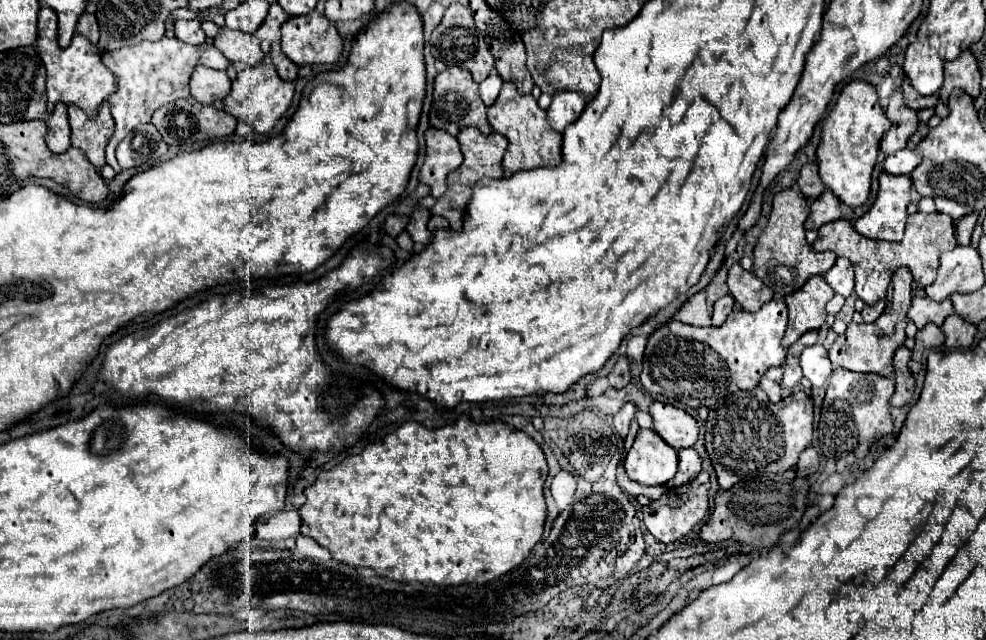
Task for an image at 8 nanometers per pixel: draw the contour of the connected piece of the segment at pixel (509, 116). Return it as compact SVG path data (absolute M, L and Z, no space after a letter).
M504 82L498 100L488 108L488 122L498 134L502 134L508 140L508 148L502 158L502 168L506 174L560 164L562 134L550 128L546 112L536 104L536 100L530 94L518 94L514 84Z

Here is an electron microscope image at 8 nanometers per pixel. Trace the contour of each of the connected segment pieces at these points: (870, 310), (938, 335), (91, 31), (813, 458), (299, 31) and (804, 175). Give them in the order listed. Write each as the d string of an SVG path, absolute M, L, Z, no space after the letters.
M880 300L878 304L874 304L874 306L864 306L862 308L862 318L864 318L864 322L874 322L882 312L884 312L884 306L886 306L886 300Z
M926 324L922 330L916 334L916 352L926 352L926 350L936 350L942 348L944 344L944 332L936 324Z
M82 14L76 26L76 34L86 36L92 44L98 42L98 22L94 18L94 14Z
M808 446L808 448L800 454L800 460L798 460L798 464L796 464L796 472L798 472L798 476L806 478L806 476L814 474L814 472L818 470L818 466L820 466L818 452L816 452L812 446Z
M316 10L290 18L282 26L280 44L282 52L298 66L334 64L342 54L342 38L334 22Z
M804 164L798 176L798 188L808 200L816 200L826 188L818 176L818 166L816 164Z

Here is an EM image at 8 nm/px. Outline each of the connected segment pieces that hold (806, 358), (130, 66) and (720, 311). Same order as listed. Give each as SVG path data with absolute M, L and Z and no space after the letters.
M814 344L810 348L804 348L804 352L800 356L800 366L802 366L804 376L812 382L814 388L824 386L824 382L832 374L830 358L828 358L824 346L820 346L820 344Z
M166 36L156 42L140 42L136 46L120 48L114 52L104 52L102 62L114 74L116 84L118 84L116 92L108 100L110 112L116 122L116 132L110 138L108 148L106 148L106 162L114 168L116 174L122 172L122 168L118 166L118 160L116 160L118 142L126 134L130 134L134 130L134 126L150 122L152 114L160 106L170 104L178 98L188 98L190 96L188 80L190 80L190 74L196 64L204 64L208 68L218 68L218 70L226 70L230 66L226 56L212 44L204 42L200 46L190 46L178 38L166 38Z
M724 296L720 300L714 302L714 312L712 312L712 326L722 326L726 316L734 310L734 298L732 296Z

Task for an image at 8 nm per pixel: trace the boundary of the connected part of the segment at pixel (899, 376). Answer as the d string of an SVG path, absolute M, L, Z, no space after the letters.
M906 346L898 348L894 354L894 380L896 380L896 392L890 398L892 406L904 406L914 396L914 378L908 368L910 362L910 350Z

